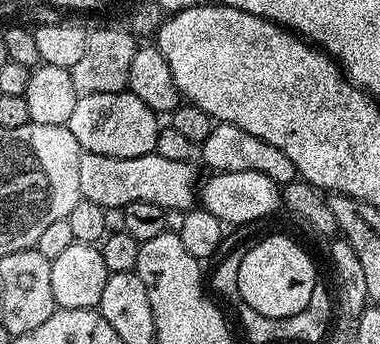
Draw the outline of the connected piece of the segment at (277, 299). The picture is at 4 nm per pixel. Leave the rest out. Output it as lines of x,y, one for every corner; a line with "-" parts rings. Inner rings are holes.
272,235
243,261
239,281
251,305
264,313
282,314
292,313
306,304
317,274
313,259
292,238

